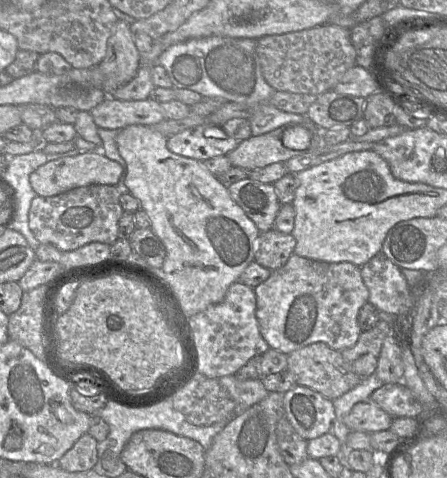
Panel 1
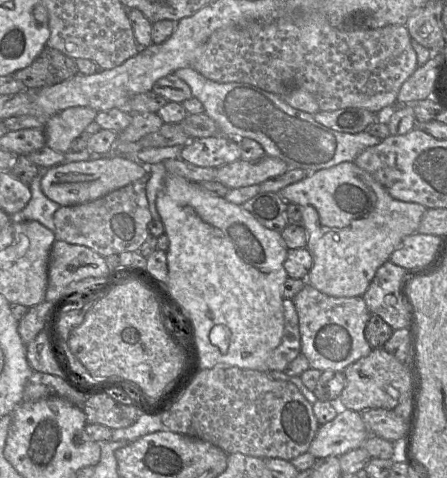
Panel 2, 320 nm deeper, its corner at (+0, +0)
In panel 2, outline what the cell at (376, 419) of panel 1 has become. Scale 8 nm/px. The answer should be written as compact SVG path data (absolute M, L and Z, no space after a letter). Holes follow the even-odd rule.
M342 408L337 416L320 425L308 452L318 458L341 455L360 447L370 436L362 414Z

